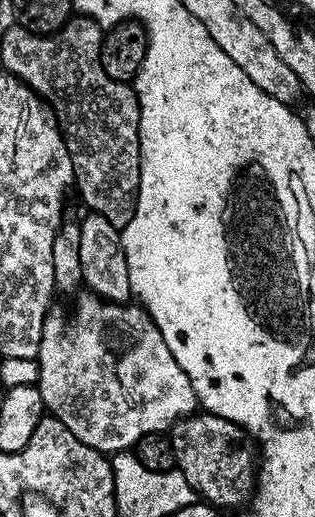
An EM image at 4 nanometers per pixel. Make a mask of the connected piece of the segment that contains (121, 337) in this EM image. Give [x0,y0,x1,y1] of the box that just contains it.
[36,294,198,454]

